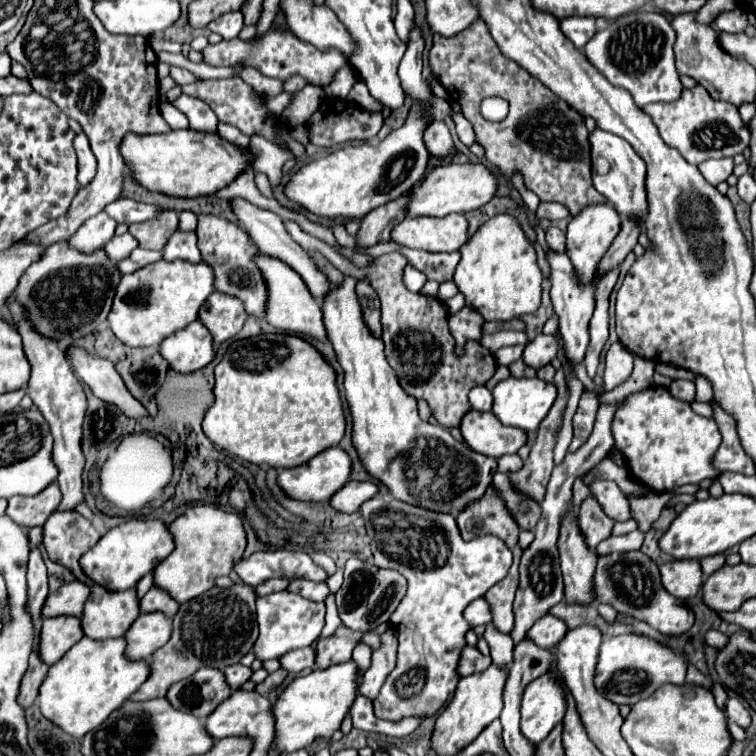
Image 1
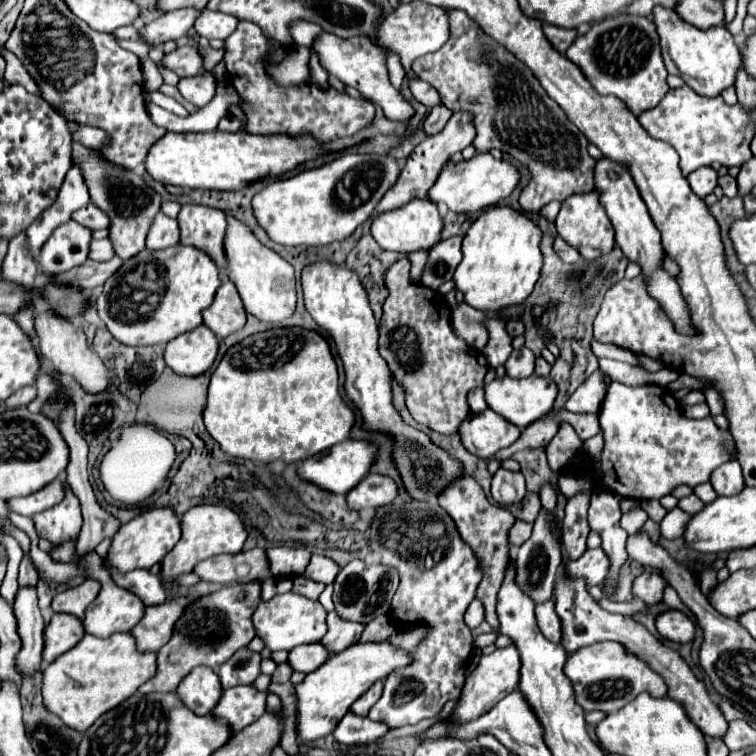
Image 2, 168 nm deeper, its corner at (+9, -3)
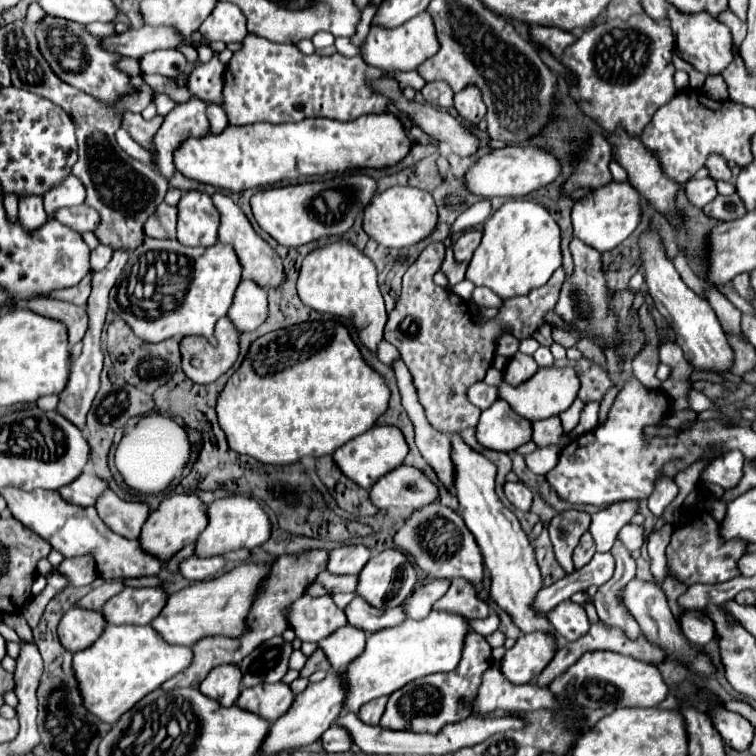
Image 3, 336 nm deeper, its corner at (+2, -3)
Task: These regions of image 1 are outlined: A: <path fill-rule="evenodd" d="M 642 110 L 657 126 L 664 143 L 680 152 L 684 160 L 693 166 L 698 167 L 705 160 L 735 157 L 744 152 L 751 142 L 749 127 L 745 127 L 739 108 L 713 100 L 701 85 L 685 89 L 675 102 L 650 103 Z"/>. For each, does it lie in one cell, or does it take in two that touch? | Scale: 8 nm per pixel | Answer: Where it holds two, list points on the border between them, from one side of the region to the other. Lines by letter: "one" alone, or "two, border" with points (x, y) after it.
A: one

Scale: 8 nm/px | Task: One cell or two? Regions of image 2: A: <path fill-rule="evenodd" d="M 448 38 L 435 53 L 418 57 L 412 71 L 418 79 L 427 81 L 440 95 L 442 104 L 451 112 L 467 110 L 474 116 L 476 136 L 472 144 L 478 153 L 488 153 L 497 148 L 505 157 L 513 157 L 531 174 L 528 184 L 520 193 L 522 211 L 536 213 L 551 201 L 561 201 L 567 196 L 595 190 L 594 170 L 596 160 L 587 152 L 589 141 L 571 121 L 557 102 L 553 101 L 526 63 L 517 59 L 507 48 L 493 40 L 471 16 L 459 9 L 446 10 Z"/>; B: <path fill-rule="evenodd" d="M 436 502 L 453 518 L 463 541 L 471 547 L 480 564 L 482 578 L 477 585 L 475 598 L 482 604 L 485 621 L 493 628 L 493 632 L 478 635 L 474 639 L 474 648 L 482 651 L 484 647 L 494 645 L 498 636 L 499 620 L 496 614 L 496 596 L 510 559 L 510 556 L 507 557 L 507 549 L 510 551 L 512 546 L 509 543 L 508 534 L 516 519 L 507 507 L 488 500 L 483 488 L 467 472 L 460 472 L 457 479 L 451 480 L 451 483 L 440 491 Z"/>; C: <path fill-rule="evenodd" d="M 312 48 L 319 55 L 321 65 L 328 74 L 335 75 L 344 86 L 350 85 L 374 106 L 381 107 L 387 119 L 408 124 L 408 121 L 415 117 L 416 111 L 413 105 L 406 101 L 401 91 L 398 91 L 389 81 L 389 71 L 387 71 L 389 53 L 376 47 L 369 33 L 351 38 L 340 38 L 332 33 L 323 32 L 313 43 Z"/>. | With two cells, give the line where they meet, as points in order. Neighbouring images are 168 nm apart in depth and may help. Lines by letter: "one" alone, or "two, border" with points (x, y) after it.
A: one
B: one
C: one

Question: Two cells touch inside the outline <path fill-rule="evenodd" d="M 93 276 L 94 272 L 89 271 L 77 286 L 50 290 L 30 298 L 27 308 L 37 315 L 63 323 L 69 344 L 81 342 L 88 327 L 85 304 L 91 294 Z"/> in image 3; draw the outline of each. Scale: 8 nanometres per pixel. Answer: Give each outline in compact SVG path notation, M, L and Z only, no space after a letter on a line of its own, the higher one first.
M89 271L77 286L61 288L61 290L50 290L41 294L49 299L66 300L73 303L73 305L85 306L88 296L91 294L93 276L94 272Z
M42 294L30 298L27 308L47 319L58 320L66 326L69 344L82 341L88 327L85 306L73 305L66 300L49 299Z

